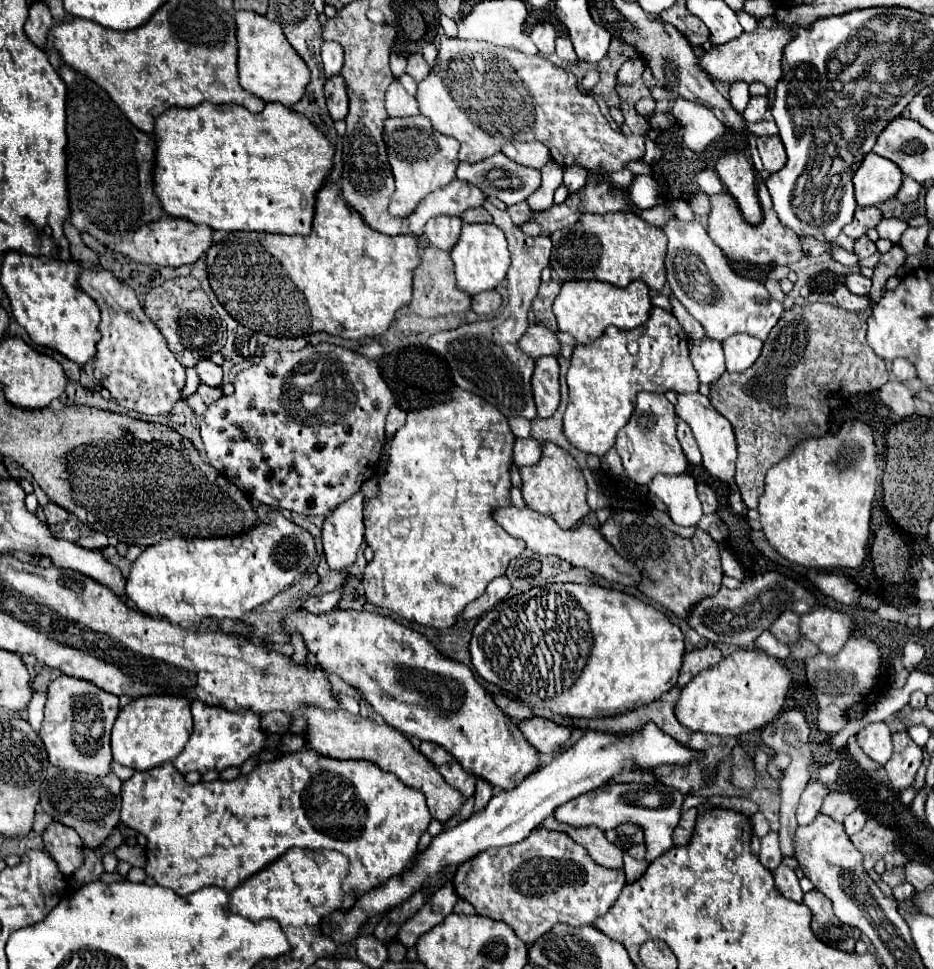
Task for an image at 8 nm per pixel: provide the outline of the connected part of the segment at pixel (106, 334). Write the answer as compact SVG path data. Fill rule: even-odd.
M58 253L54 259L74 263L78 267L78 285L96 301L102 313L98 329L100 341L96 343L94 357L96 381L126 409L148 415L170 413L172 405L180 401L180 389L186 379L184 367L176 361L174 353L170 353L162 333L144 313L134 289L106 267L86 267L80 259L60 259Z

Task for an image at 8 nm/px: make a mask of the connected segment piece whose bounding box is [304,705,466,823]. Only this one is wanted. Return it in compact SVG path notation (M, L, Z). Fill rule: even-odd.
M316 705L304 707L304 719L306 719L304 737L310 749L332 759L366 759L376 763L380 769L394 773L404 785L418 789L426 795L426 803L434 819L448 823L466 801L462 793L446 785L438 769L418 749L414 749L412 743L406 739L406 735L400 733L398 729L380 721L372 721L368 717L362 719L360 715L352 715L344 709L324 711Z

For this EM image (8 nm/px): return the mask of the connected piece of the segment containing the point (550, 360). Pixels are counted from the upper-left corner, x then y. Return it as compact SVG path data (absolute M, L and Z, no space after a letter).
M554 355L536 359L536 369L532 373L532 395L536 403L538 417L548 419L560 403L560 385L558 385L558 361Z

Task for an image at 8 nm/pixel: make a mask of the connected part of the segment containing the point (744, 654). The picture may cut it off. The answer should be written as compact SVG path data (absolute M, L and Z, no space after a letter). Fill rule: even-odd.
M736 651L680 689L674 715L690 731L738 737L764 727L778 715L790 683L792 677L778 659L768 657L764 651Z

